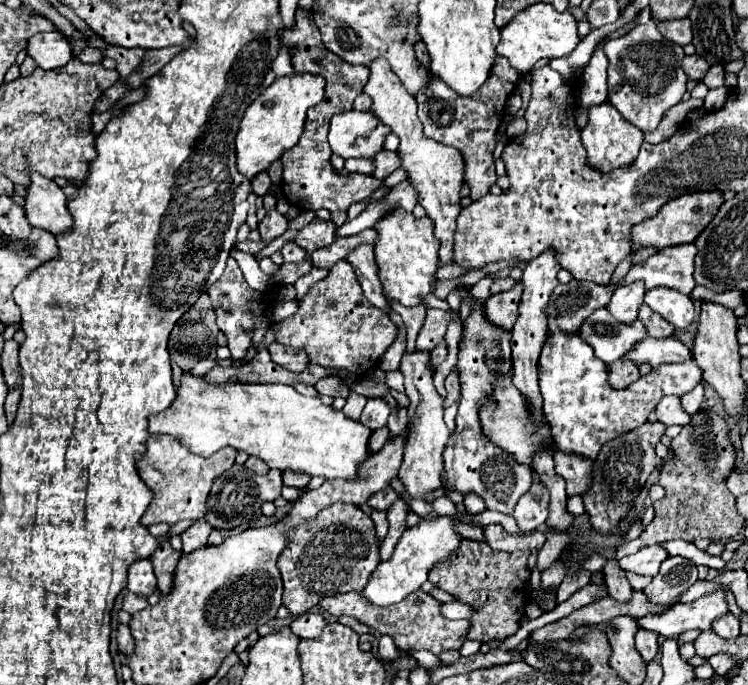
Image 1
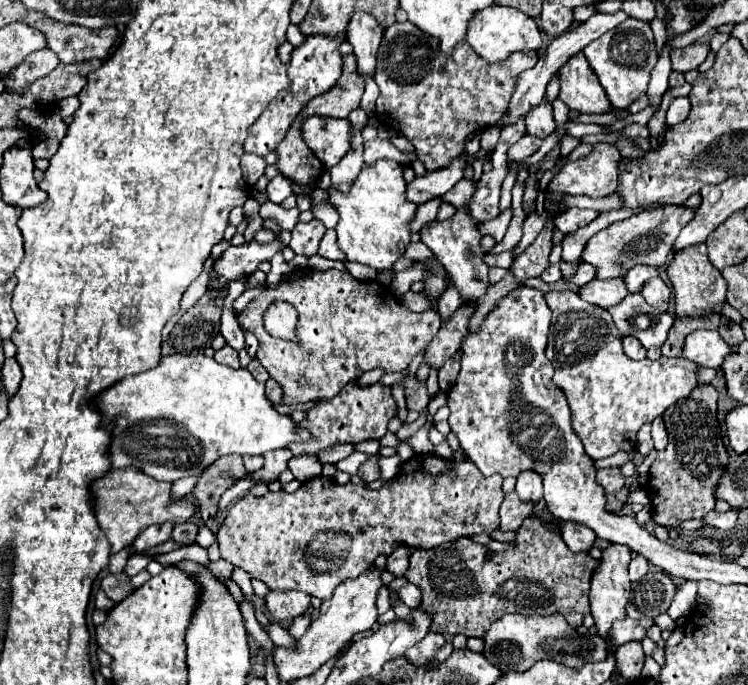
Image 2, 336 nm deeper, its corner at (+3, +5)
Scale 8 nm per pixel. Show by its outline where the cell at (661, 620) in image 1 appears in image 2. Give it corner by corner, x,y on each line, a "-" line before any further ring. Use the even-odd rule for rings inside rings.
650,618
616,620
616,624
612,624
612,628
606,636
606,650
614,652
616,648
620,648
622,644
626,644
630,640
642,640
646,636
646,630
652,624
654,624
654,620
650,620

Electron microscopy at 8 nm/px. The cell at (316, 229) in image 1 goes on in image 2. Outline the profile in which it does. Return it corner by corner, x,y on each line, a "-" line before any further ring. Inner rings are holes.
256,240
244,242
240,246
230,246
222,252
222,256
214,262
216,278
208,280
208,290
220,290
232,280
240,280
256,272
258,264
270,260
276,252
284,248
282,242
274,240
272,244
258,244

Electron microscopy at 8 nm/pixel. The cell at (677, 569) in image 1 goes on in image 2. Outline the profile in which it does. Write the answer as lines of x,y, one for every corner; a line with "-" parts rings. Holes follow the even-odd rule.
650,570
644,580
632,582
632,590
628,596
626,614
630,618
656,618
670,608
674,598
674,582
668,574
660,570

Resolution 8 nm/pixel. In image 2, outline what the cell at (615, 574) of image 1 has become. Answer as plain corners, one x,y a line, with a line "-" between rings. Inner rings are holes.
570,520
560,522
558,530
572,552
588,552
596,540
596,534
590,528
584,528
584,524
572,524

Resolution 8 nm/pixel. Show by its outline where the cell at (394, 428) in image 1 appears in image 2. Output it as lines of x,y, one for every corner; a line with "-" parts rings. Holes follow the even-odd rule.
398,546
386,562
388,572
392,572
394,576
404,576
404,572
408,570
408,548
406,546

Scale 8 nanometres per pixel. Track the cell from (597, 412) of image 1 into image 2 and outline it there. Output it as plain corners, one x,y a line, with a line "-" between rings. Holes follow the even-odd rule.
572,290
562,292
548,292
546,304
552,310
552,326
548,332
548,348
546,356
554,364
554,384
566,394
568,404
572,408
572,428
580,436
586,454
592,460
600,460
612,456
616,452
634,452
636,434
646,424
652,422
656,416
662,416
668,406
676,400
688,396
696,386
696,364
684,358
660,358
660,360
630,360
622,350
620,332
612,324
612,316
608,310
600,306
592,306
582,300

